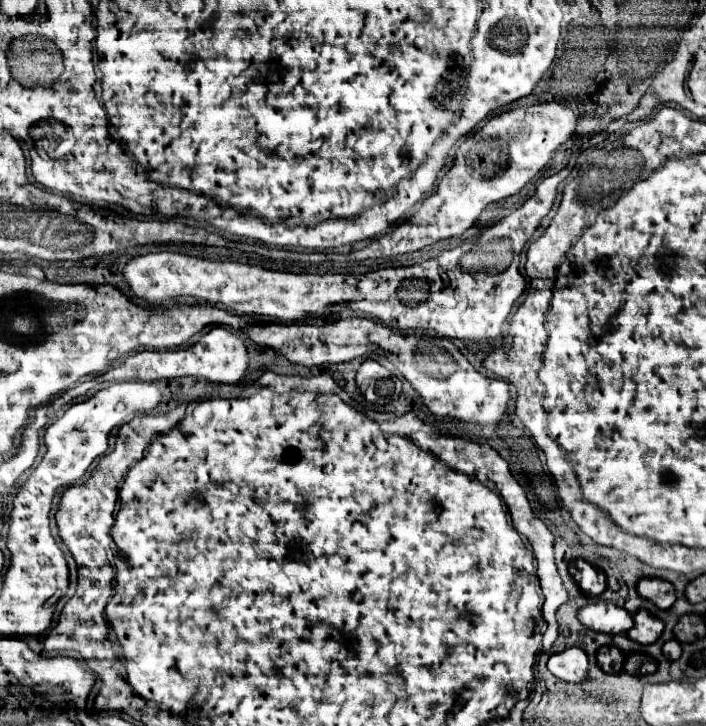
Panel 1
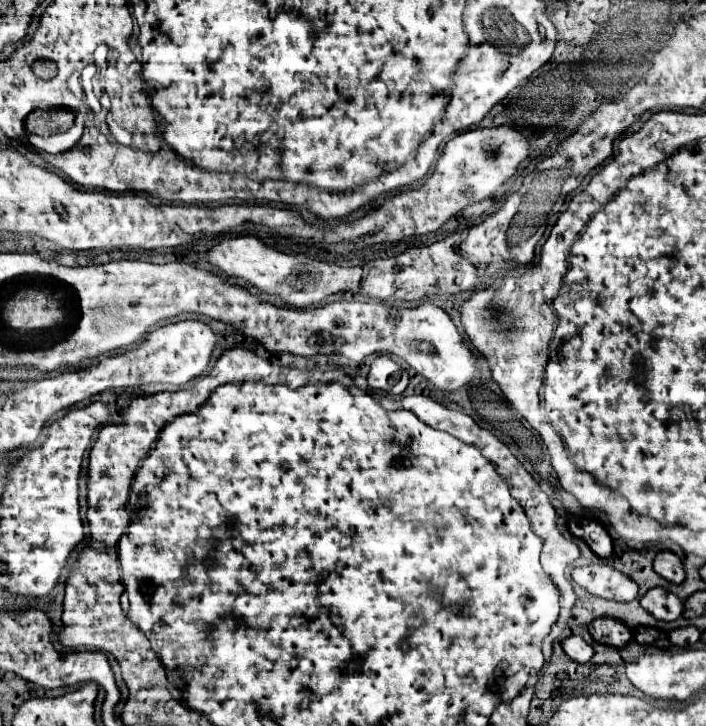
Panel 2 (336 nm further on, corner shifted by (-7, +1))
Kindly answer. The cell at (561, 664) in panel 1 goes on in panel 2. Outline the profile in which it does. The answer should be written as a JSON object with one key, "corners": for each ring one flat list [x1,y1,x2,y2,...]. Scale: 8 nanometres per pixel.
{"corners":[[568,636,568,638,564,638,562,640,562,648,564,648,564,652,572,658,572,660,576,660,576,662,588,662,592,656,594,656,594,650,592,650,592,646,588,644,588,642,584,642,584,638,580,638,580,636]]}

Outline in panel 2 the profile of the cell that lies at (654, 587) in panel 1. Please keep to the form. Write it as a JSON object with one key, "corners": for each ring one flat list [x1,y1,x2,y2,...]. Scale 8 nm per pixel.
{"corners":[[658,552,658,556,654,558,654,570,666,578,668,582,674,582,674,584,680,584,684,580,684,566,682,566,682,560,674,554,674,552]]}

